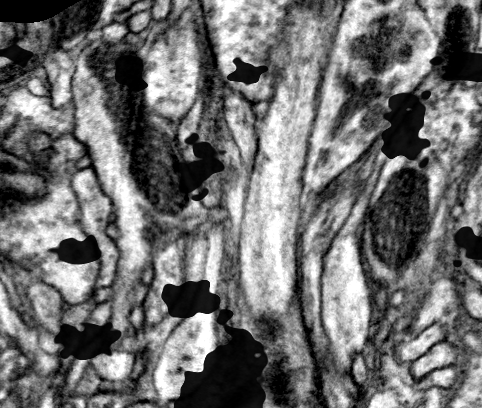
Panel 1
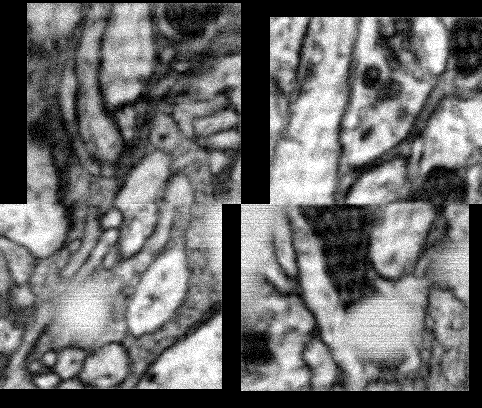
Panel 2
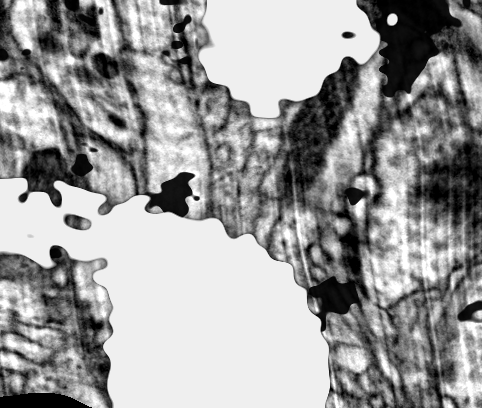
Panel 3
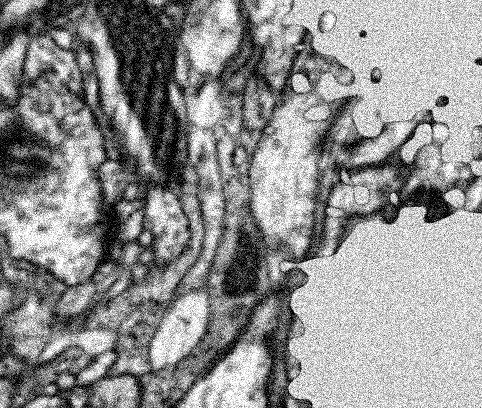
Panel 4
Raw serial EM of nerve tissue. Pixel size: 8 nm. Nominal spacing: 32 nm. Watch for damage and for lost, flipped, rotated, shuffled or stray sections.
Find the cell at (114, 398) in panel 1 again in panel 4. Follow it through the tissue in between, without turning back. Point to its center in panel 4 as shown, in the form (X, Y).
(80, 395)

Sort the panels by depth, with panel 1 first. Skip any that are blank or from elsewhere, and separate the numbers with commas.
1, 2, 3, 4

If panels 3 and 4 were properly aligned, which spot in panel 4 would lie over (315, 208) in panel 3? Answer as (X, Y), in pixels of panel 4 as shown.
(150, 198)

